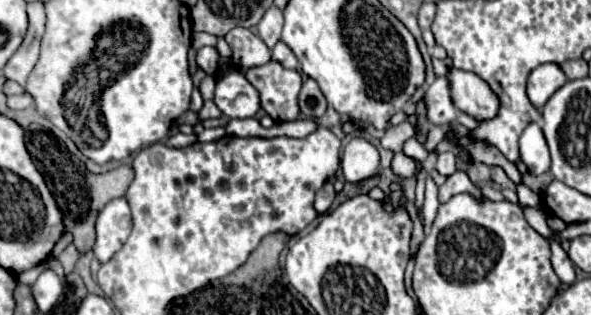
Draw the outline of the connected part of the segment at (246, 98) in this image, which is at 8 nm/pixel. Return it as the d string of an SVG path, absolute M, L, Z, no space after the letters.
M237 67L217 77L213 101L229 119L255 117L261 109L259 91L245 79L245 75Z

